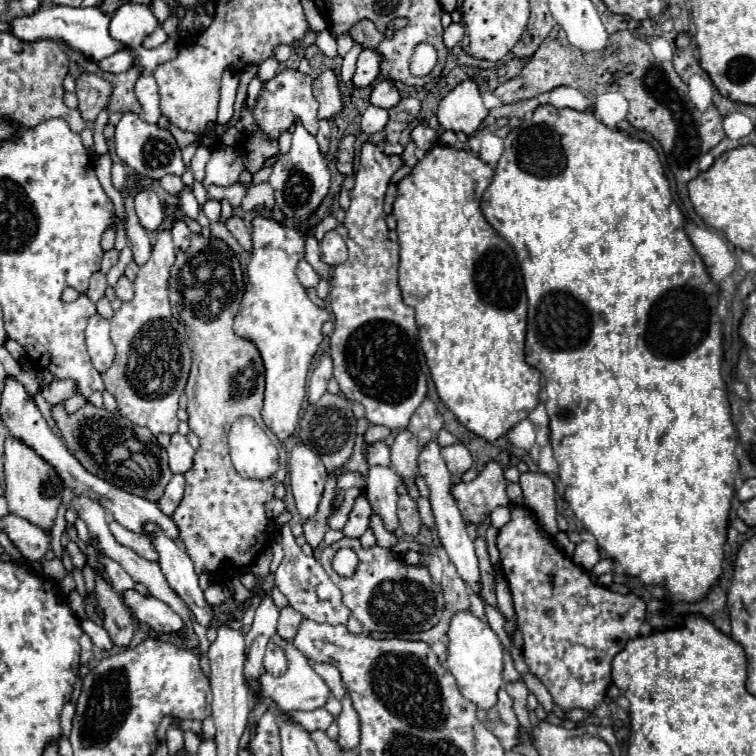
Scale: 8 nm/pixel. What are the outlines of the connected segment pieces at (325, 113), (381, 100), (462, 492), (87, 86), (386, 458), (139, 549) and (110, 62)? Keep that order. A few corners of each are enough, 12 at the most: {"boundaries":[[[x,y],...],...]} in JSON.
{"boundaries":[[[332,69],[314,79],[318,119],[342,111],[342,93]],[[388,79],[374,85],[370,103],[392,109],[400,103],[400,91]],[[492,461],[480,475],[452,489],[464,523],[480,525],[508,505],[506,479]],[[96,73],[76,79],[78,109],[96,121],[108,107],[112,83]],[[374,443],[368,451],[368,465],[390,465],[390,449]],[[116,521],[110,531],[118,543],[148,561],[158,561],[148,537],[124,529]],[[124,49],[102,59],[106,73],[124,73],[134,65],[134,55]]]}

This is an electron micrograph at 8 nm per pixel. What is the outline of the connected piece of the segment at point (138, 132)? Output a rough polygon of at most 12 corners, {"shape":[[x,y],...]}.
{"shape":[[124,113],[116,153],[152,179],[186,171],[168,129]]}

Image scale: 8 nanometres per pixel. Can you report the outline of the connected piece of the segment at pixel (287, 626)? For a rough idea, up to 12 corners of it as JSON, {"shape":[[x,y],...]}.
{"shape":[[292,607],[280,609],[278,635],[294,639],[304,617]]}

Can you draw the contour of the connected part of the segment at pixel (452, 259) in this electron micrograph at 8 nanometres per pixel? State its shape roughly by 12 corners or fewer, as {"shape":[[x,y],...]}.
{"shape":[[436,143],[398,183],[402,299],[440,401],[486,441],[538,405],[528,299]]}

